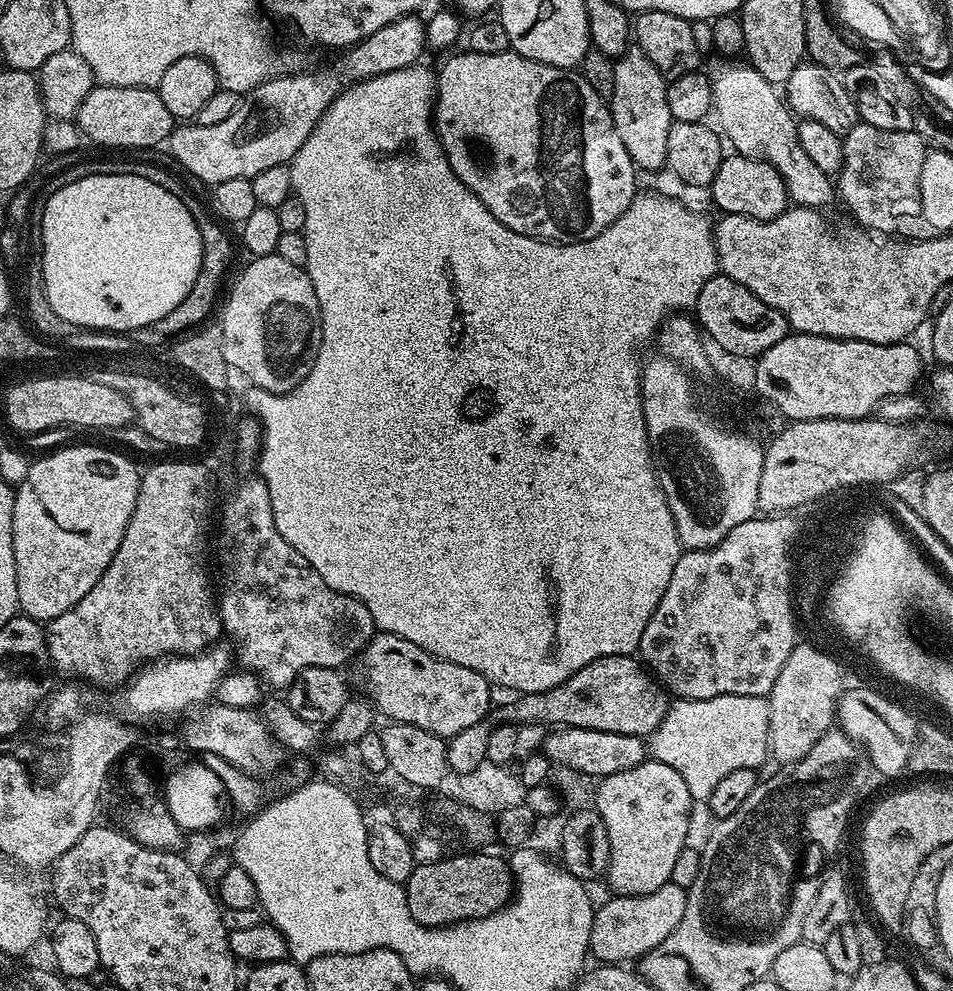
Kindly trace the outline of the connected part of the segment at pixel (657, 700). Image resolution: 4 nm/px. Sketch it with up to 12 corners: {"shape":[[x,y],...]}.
{"shape":[[633,655],[491,709],[493,725],[646,738],[670,707]]}

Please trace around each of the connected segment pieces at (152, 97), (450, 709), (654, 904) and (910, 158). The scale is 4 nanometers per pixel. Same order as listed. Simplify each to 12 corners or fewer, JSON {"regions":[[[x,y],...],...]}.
{"regions":[[[94,86],[74,119],[104,148],[163,145],[155,88]],[[377,631],[360,653],[381,717],[451,738],[489,715],[485,676]],[[671,882],[613,895],[595,909],[601,965],[639,961],[682,922],[688,893]],[[858,122],[834,188],[857,225],[921,215],[926,143]]]}

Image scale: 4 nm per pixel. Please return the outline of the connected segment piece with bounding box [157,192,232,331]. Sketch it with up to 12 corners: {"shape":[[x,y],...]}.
{"shape":[[192,192],[200,269],[190,294],[157,321],[176,331],[213,315],[232,260],[225,225]]}

